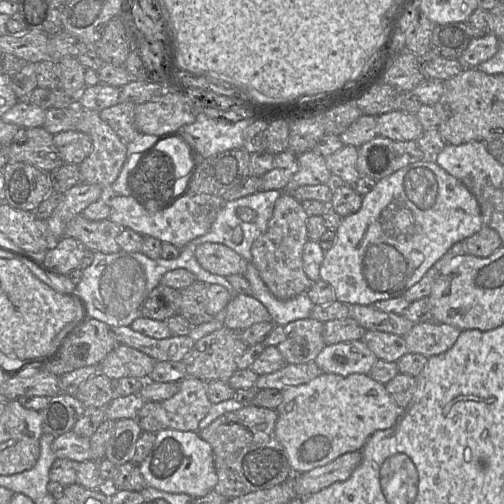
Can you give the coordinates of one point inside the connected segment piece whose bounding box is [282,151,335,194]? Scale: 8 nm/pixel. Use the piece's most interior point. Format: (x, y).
(312, 169)

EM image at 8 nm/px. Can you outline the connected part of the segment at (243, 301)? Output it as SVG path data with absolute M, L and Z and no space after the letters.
M234 294L225 308L224 326L242 331L256 323L272 321L266 307L252 295Z

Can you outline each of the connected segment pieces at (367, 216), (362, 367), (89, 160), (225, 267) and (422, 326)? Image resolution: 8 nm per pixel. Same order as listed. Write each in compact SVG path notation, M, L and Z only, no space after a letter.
M424 159L408 164L394 173L378 180L374 188L363 195L360 209L346 217L342 217L336 229L337 240L330 249L325 251L324 259L320 267L320 279L328 282L334 291L336 300L346 304L372 305L376 301L395 298L403 295L409 288L419 282L426 272L456 243L465 240L483 226L480 206L467 189L457 178L440 167L434 159Z
M359 339L326 345L314 362L323 373L347 376L368 374L377 360L377 356Z
M81 109L81 117L76 125L76 130L87 133L92 139L90 154L79 164L82 182L99 184L109 189L117 179L127 158L127 145L116 132L100 117L98 111Z
M207 242L198 245L195 257L204 270L224 277L234 274L244 276L247 269L247 261L244 258L219 243Z
M431 320L414 325L403 336L409 353L431 357L447 351L455 343L461 331L455 326Z

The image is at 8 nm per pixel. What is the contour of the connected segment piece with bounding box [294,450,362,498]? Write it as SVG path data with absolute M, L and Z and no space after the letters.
M360 450L345 453L333 461L308 472L294 475L294 491L297 497L307 497L331 484L349 478L362 459Z

